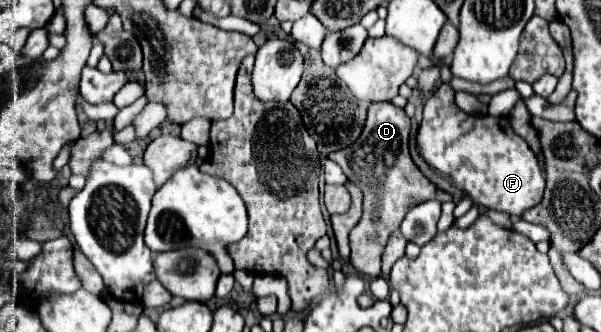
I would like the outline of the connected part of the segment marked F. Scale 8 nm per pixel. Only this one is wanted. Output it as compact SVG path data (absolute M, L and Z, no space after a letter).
M441 84L431 98L427 98L417 132L421 158L435 172L447 176L453 188L465 192L473 204L481 208L517 218L523 210L529 210L529 206L539 204L545 190L545 176L529 144L513 132L507 118L465 114L455 106L453 94L449 84Z

